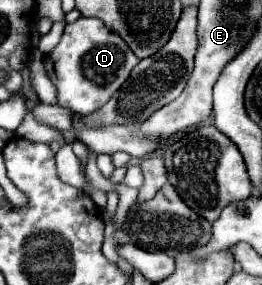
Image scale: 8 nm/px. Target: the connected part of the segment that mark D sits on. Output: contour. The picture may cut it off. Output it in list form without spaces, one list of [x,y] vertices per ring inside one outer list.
[[[84,16],[74,24],[66,24],[60,42],[46,56],[48,74],[58,92],[58,104],[82,116],[102,108],[126,82],[138,62],[140,60],[128,48],[128,44],[116,32],[108,30],[102,20]]]

